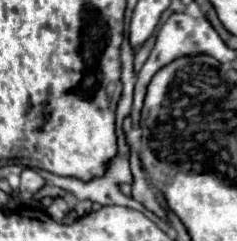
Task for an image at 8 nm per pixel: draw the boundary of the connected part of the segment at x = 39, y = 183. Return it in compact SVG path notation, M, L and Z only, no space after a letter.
M25 167L23 169L23 173L21 173L21 185L19 185L19 191L21 193L37 193L41 187L45 185L45 179L37 173L37 171L33 171L33 169L29 169L29 167Z

